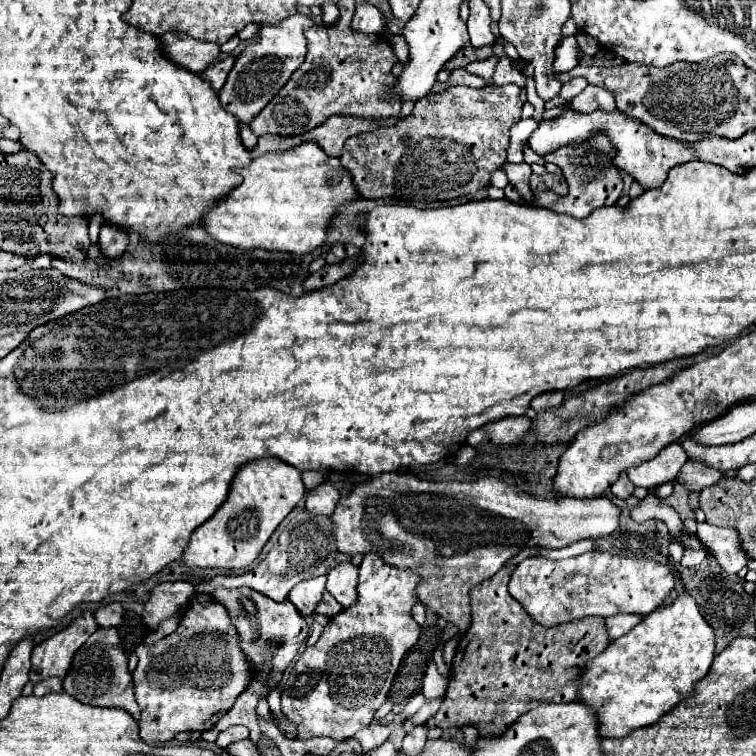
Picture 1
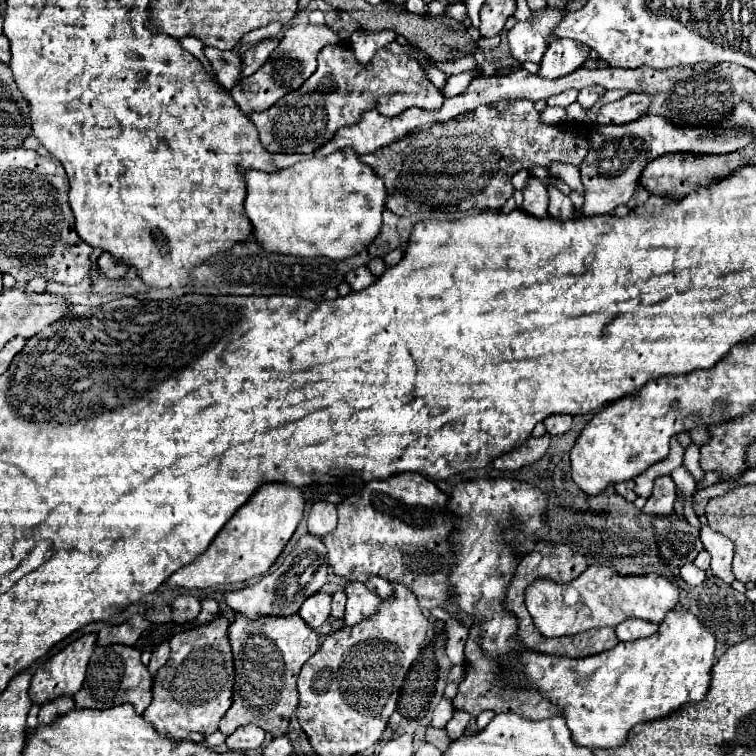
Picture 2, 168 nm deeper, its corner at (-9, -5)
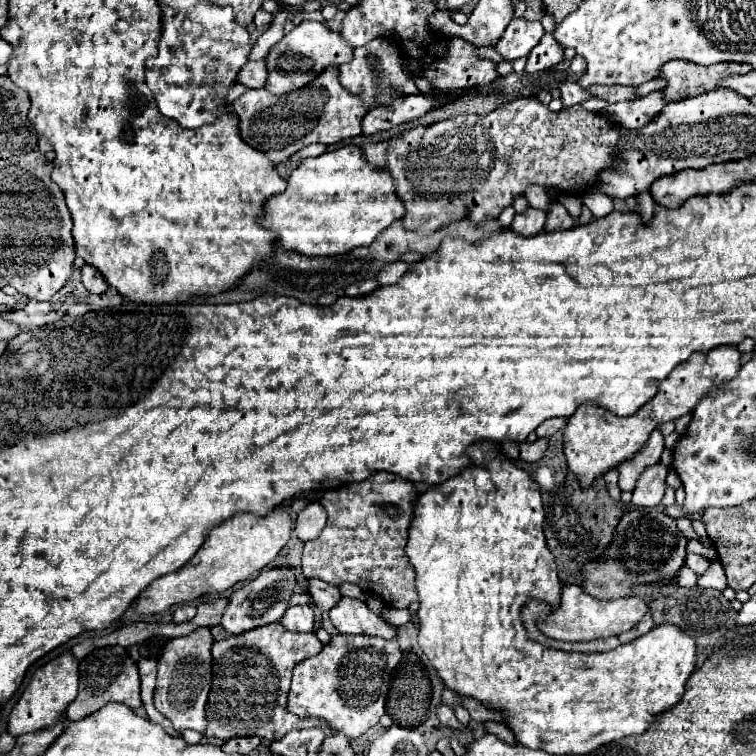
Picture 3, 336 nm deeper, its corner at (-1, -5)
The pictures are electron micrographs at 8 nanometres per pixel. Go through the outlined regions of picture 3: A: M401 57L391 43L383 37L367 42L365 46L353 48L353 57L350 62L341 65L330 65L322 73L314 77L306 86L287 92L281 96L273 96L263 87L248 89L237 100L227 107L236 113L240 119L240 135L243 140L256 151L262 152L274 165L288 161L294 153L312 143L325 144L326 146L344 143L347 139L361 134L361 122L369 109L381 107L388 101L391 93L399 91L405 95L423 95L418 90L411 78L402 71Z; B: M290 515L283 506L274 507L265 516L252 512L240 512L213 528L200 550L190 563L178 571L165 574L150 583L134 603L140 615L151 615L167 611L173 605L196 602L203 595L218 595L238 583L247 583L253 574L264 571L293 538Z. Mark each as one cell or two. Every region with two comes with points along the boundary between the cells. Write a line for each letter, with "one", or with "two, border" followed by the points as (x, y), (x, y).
A: two, border (339, 65), (339, 82), (353, 93), (357, 93), (368, 109)
B: one

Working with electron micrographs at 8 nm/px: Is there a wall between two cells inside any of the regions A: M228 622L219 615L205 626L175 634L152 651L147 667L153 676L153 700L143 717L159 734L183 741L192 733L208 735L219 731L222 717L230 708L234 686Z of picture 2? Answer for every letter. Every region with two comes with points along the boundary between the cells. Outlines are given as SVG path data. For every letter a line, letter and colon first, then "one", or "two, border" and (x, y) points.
A: two, border (169, 641), (169, 657), (157, 670), (154, 677)

